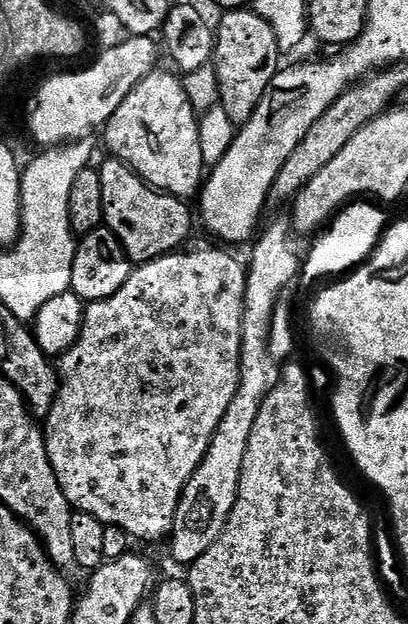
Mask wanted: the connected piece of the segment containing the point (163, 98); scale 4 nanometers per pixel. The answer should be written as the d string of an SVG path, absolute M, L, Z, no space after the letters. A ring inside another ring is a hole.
M151 71L118 105L102 128L107 154L121 159L151 187L185 201L199 196L206 178L206 166L199 145L200 119L183 82L168 71Z

